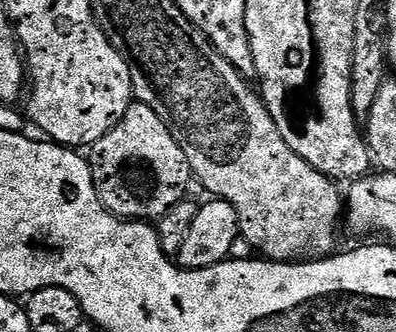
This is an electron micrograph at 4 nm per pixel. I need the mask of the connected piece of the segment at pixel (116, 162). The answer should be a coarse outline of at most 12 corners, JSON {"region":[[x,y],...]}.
{"region":[[130,105],[87,160],[99,199],[160,221],[191,170],[167,123]]}

